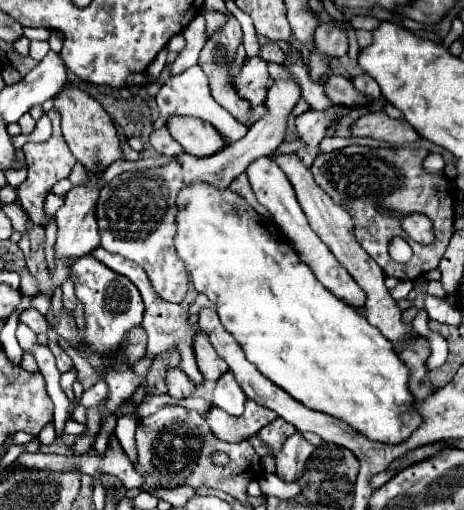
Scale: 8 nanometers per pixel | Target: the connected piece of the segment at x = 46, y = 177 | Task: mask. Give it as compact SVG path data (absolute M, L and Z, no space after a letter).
M50 109L48 111L50 115L50 121L52 121L52 127L54 127L54 133L48 141L44 143L26 143L22 147L24 151L24 157L26 157L26 163L28 163L28 179L16 187L16 193L22 201L22 207L28 211L28 215L34 219L34 225L40 225L40 227L46 227L50 221L52 221L52 215L46 215L44 211L44 201L46 201L46 195L50 193L52 185L60 181L60 177L68 177L70 175L70 169L72 165L76 163L72 151L68 149L64 137L62 137L62 131L60 131L60 115L56 109Z

